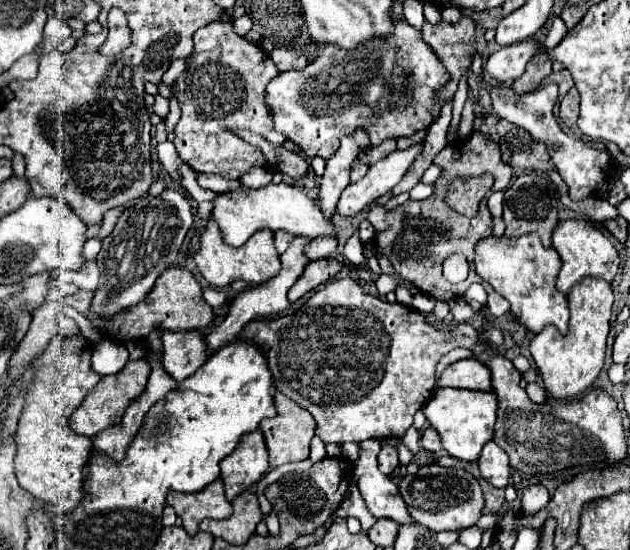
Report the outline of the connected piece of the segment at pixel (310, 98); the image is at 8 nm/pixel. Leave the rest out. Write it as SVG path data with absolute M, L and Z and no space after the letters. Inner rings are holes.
M393 17L393 35L389 39L369 39L369 43L361 43L353 51L329 43L305 69L285 71L275 77L267 87L265 99L277 131L297 143L305 157L329 159L337 151L341 137L357 131L357 127L369 135L371 147L381 145L385 139L409 137L427 129L445 105L445 99L439 99L437 93L449 79L449 71L423 41L421 31L405 19ZM401 71L411 73L405 83L409 83L409 91L413 89L413 99L401 103L401 107L393 107L393 111L385 111L385 99L389 99L389 87L385 83L389 79L397 83Z

